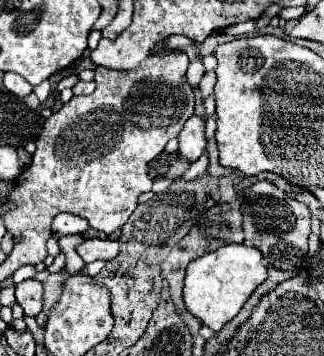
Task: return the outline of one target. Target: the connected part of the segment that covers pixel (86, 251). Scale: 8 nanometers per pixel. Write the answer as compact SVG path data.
M89 238L89 240L83 240L81 244L77 244L75 250L83 258L85 264L95 262L95 260L111 260L119 252L119 240Z

